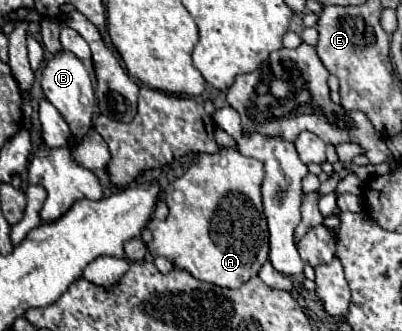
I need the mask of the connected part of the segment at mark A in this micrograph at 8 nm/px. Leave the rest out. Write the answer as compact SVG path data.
M221 147L217 153L201 155L183 177L165 187L169 215L165 221L149 221L147 229L153 233L149 253L169 259L173 269L187 271L211 285L241 287L257 275L269 255L269 231L261 205L263 179L261 161L241 155L237 149Z

